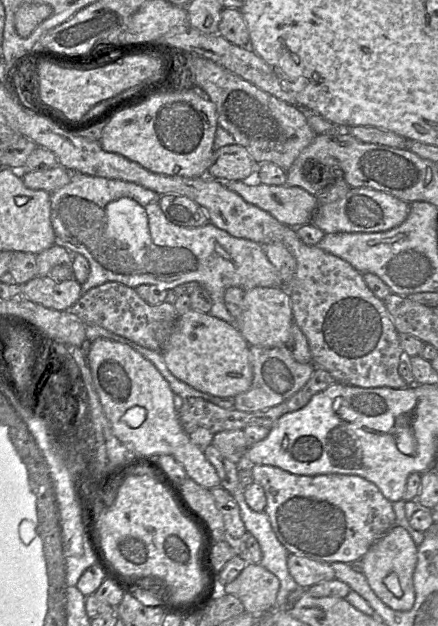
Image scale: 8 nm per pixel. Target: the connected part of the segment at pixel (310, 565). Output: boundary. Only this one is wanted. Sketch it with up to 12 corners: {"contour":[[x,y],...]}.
{"contour":[[289,554],[300,588],[335,579],[331,563]]}

